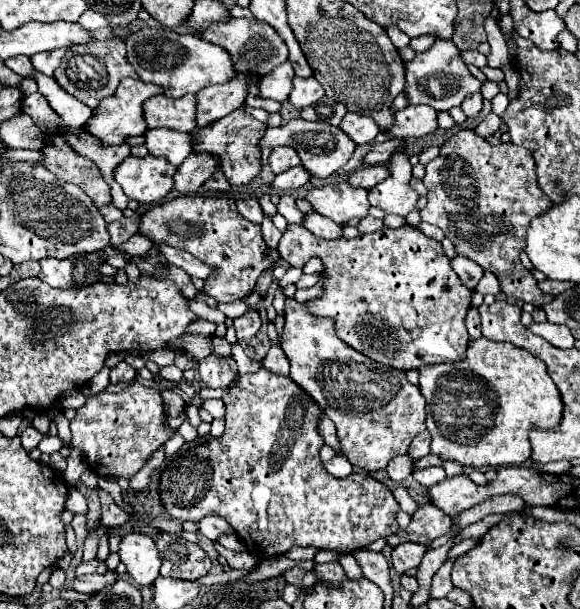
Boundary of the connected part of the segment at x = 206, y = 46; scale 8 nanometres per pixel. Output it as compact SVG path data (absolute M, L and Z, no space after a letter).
M159 23L145 25L139 31L131 33L125 39L127 45L127 61L133 65L143 83L155 83L163 87L163 95L177 99L185 93L197 93L203 87L215 83L227 83L235 77L233 61L227 51L219 45L203 41L197 35L181 35L161 27Z

